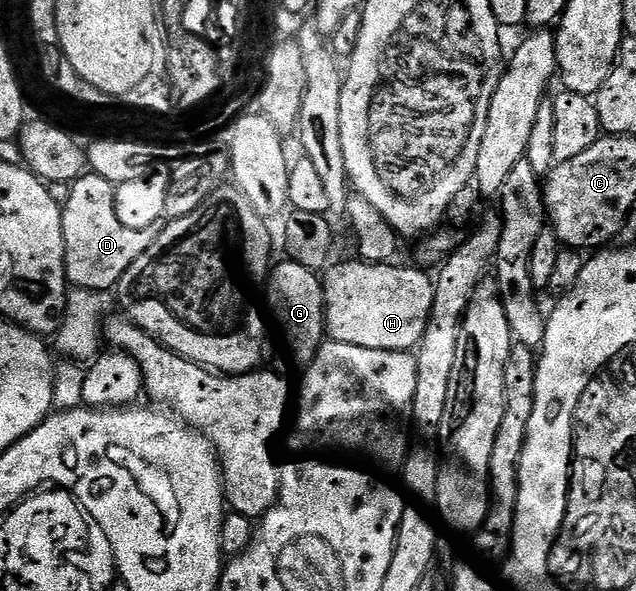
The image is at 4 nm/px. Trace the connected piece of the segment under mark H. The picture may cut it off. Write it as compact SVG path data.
M346 261L331 265L324 274L326 334L335 342L360 348L413 351L428 328L434 278L410 266Z

